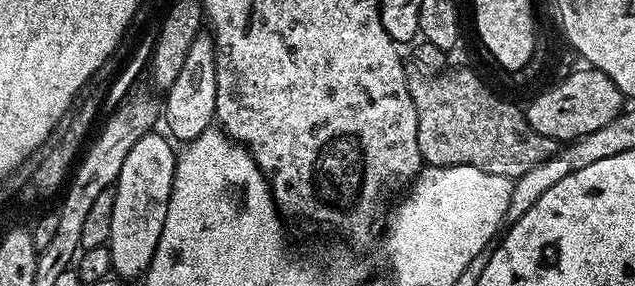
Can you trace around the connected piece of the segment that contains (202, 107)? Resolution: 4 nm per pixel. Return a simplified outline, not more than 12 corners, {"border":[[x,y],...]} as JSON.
{"border":[[200,32],[166,90],[161,118],[176,143],[212,129],[215,39]]}

